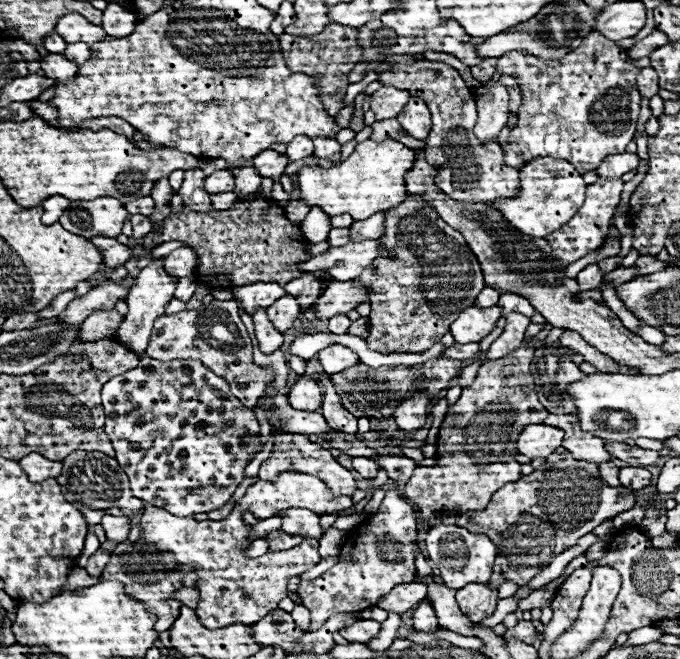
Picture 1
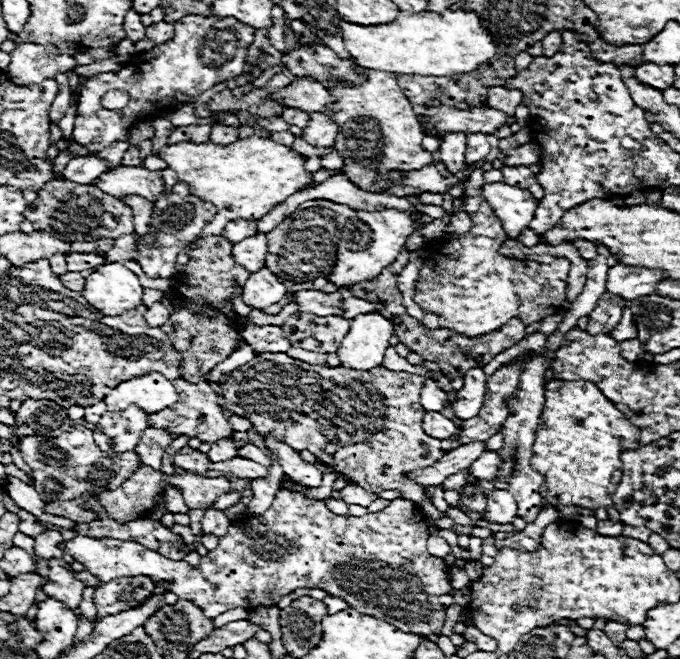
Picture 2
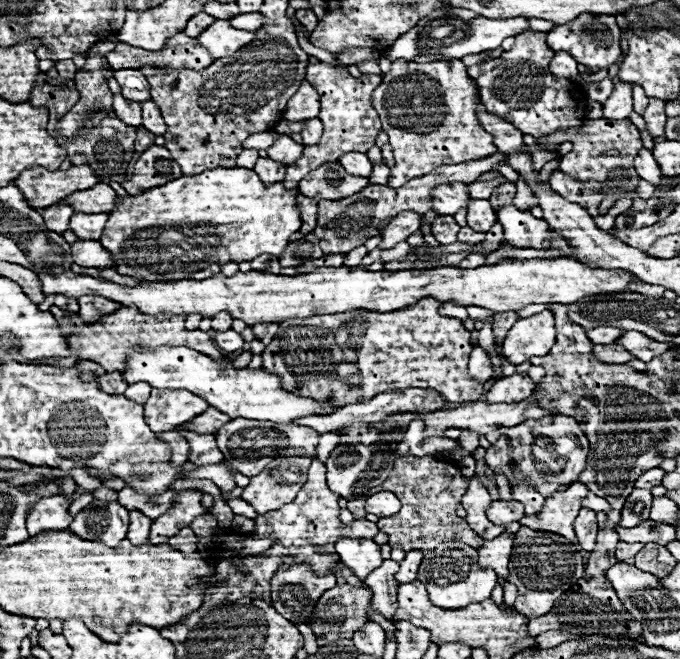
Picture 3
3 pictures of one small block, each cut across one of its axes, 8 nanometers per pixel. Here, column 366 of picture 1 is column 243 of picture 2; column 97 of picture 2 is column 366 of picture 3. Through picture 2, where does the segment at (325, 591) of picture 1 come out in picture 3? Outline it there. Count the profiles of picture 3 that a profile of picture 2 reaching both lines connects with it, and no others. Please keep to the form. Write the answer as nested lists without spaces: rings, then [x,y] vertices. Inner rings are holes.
[[[342,538],[334,544],[340,560],[354,570],[354,574],[364,580],[376,566],[380,566],[380,546],[368,538]]]

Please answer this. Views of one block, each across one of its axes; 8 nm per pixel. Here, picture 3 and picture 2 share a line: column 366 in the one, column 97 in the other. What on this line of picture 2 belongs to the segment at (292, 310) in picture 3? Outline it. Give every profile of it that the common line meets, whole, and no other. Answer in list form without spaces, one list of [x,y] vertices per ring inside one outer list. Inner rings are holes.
[[[120,262],[102,264],[96,272],[86,276],[82,296],[104,316],[120,316],[142,304],[142,286],[134,272]]]

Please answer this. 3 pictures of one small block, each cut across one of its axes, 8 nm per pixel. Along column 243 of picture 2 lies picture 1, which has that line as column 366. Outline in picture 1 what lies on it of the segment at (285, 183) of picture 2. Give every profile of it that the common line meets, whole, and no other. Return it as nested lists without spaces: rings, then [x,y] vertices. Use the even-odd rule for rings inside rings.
[[[396,140],[360,142],[354,152],[334,168],[308,168],[304,166],[300,178],[300,200],[306,206],[320,206],[328,216],[350,214],[354,220],[370,218],[376,212],[384,212],[406,198],[404,174],[414,162],[414,150]]]

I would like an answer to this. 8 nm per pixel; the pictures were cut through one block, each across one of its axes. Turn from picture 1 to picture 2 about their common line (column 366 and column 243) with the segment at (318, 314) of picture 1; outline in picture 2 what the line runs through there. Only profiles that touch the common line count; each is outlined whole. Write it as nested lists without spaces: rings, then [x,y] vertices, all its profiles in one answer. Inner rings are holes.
[[[264,266],[256,274],[250,274],[242,290],[242,300],[252,308],[266,308],[270,304],[280,302],[284,294],[286,286],[282,284],[282,280]]]

